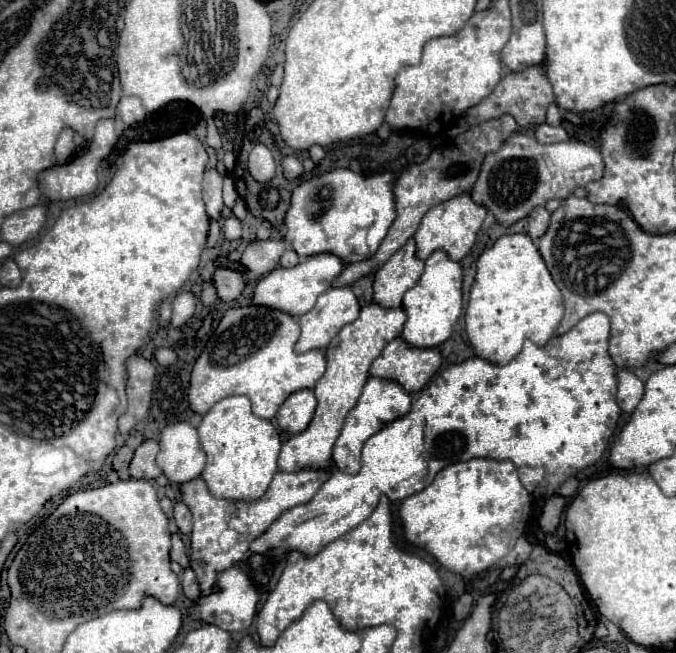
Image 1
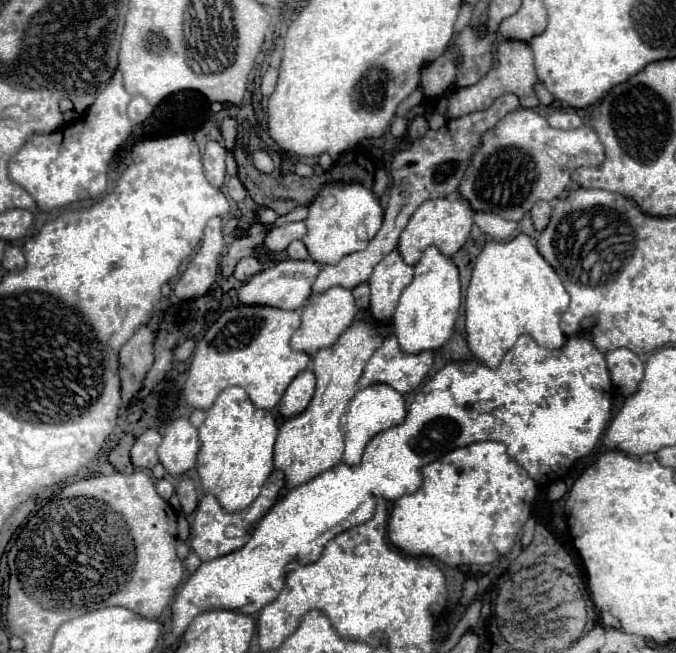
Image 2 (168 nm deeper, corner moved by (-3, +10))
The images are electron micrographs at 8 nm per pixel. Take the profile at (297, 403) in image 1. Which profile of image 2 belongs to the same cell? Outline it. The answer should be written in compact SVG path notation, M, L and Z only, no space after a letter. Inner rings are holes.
M304 370L300 372L292 384L286 388L280 404L282 404L282 416L292 418L298 416L306 410L306 406L310 404L312 396L314 396L314 388L316 388L316 376L312 370Z

